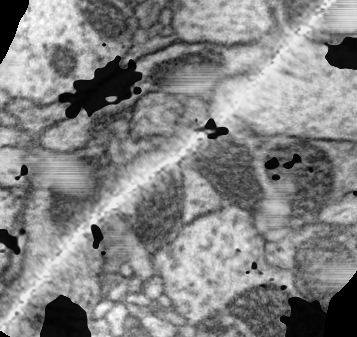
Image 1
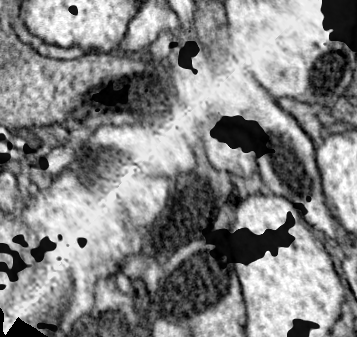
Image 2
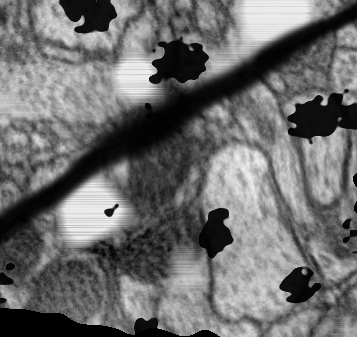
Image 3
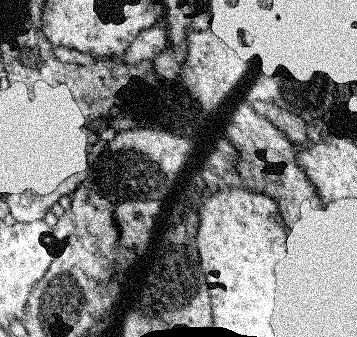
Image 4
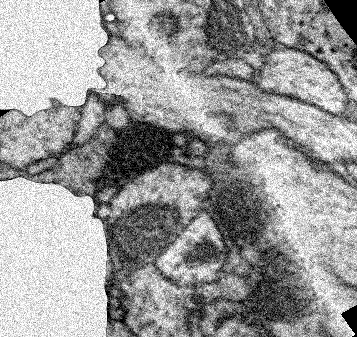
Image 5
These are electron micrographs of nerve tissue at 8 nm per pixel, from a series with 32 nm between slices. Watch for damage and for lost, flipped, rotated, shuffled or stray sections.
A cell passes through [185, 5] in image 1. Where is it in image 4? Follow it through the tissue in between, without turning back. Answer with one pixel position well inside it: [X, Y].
[338, 165]

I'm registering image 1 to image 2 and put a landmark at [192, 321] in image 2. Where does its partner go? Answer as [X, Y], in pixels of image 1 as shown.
[338, 187]

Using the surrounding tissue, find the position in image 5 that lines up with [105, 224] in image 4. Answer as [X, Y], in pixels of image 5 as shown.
[159, 282]

